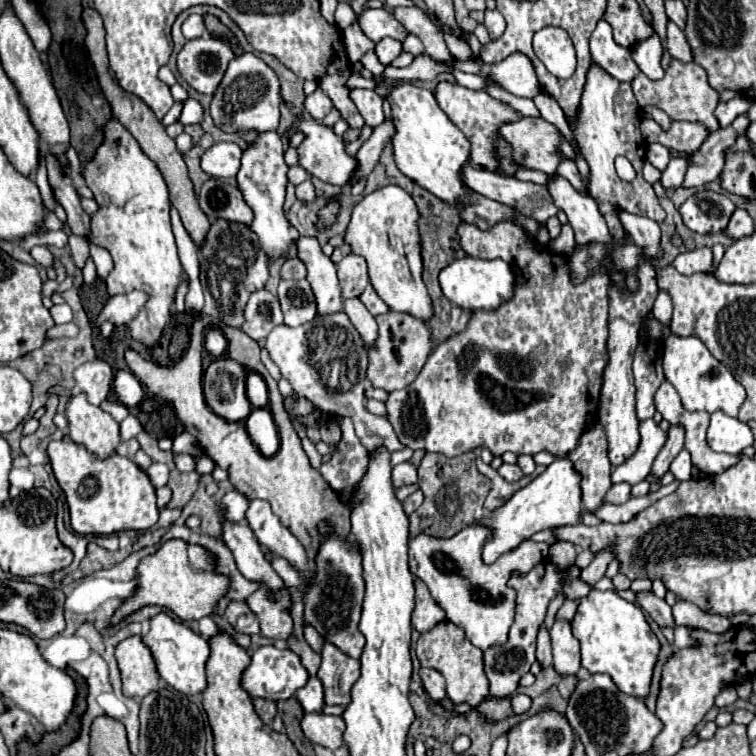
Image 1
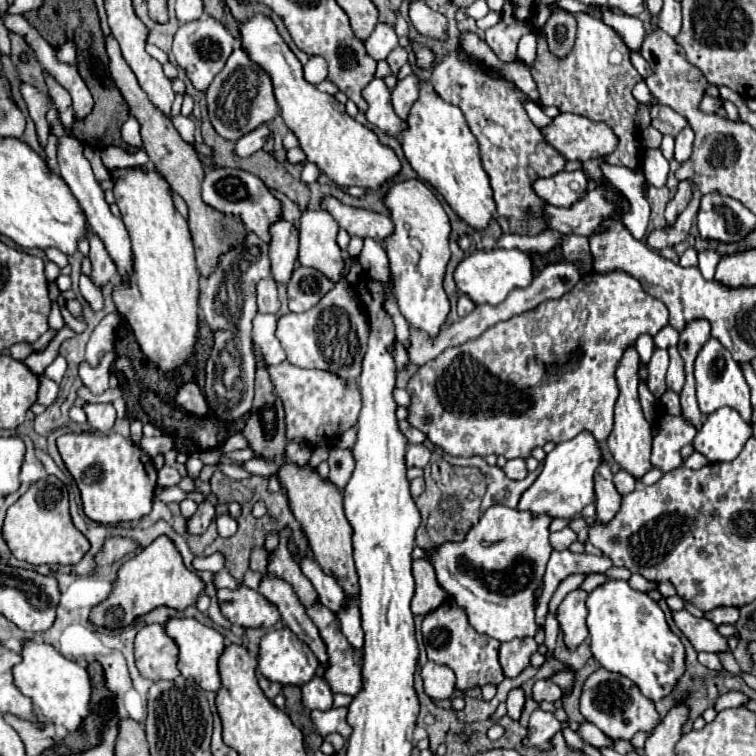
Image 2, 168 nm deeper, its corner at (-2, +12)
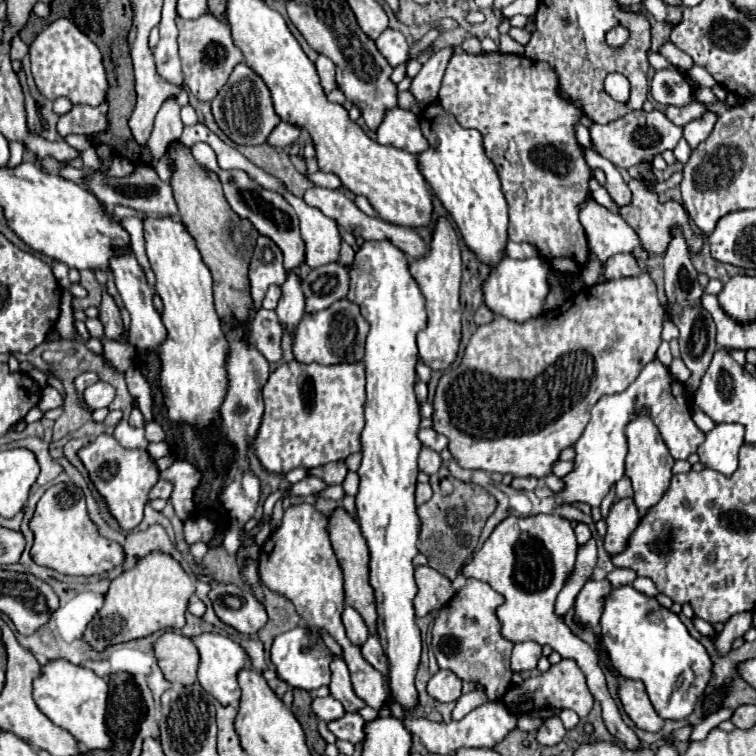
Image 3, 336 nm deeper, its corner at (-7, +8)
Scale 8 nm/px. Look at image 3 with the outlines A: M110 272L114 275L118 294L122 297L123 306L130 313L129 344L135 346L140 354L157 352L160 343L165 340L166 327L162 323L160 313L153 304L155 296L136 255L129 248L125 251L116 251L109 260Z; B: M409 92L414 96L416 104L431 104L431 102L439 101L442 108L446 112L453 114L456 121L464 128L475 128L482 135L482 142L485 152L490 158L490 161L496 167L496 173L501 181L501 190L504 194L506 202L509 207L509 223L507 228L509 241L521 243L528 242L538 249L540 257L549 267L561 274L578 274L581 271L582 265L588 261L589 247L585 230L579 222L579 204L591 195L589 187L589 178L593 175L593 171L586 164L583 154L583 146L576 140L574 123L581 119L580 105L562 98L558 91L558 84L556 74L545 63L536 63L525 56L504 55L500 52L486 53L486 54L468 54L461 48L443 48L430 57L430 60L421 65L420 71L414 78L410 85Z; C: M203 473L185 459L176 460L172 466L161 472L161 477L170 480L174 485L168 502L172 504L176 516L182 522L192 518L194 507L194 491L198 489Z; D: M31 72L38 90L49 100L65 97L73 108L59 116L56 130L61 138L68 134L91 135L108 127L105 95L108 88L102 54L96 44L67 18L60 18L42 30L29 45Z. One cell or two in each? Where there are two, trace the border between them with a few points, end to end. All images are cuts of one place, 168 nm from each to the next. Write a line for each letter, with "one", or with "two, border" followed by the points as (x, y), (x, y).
A: one
B: two, border (455, 49), (445, 65), (437, 100)
C: one
D: two, border (104, 103), (101, 102), (94, 106), (88, 103), (75, 103), (73, 105)

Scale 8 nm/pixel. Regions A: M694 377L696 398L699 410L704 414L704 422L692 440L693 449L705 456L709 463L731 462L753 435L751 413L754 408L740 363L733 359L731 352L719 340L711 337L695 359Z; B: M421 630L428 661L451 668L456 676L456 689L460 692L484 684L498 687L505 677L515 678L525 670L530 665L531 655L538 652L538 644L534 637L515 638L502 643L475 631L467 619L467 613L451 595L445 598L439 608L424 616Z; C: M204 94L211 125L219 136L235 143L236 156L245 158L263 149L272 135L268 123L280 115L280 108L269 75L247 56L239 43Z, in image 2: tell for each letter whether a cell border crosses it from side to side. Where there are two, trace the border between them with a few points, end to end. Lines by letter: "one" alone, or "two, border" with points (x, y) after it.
A: two, border (704, 417), (719, 407), (726, 405), (732, 407), (751, 425)
B: two, border (502, 643), (498, 650), (498, 662), (506, 676)
C: two, border (267, 124), (262, 123), (255, 129), (240, 136), (234, 142)

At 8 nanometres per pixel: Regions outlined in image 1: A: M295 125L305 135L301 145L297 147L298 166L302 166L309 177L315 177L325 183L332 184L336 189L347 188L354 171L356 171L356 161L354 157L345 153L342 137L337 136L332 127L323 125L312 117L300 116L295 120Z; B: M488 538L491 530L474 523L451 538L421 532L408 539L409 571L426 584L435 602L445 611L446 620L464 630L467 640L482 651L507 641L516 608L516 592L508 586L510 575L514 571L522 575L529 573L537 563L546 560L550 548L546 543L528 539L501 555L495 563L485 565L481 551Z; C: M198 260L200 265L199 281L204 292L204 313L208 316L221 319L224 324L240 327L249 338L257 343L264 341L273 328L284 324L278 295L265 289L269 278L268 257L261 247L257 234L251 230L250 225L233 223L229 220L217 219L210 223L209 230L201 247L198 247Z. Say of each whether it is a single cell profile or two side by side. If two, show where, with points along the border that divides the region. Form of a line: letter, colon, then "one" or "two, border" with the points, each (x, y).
A: one
B: one
C: two, border (264, 287), (257, 289), (246, 301), (242, 312), (243, 321), (240, 327)

